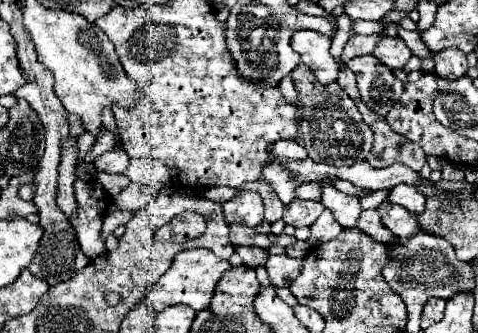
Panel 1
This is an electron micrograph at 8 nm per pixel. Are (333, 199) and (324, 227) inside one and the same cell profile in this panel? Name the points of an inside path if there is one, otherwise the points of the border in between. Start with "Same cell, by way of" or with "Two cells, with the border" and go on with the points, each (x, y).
Two cells, with the border (325, 208), (331, 210), (333, 216), (335, 216), (335, 218), (338, 221), (340, 221), (341, 226), (344, 229)

